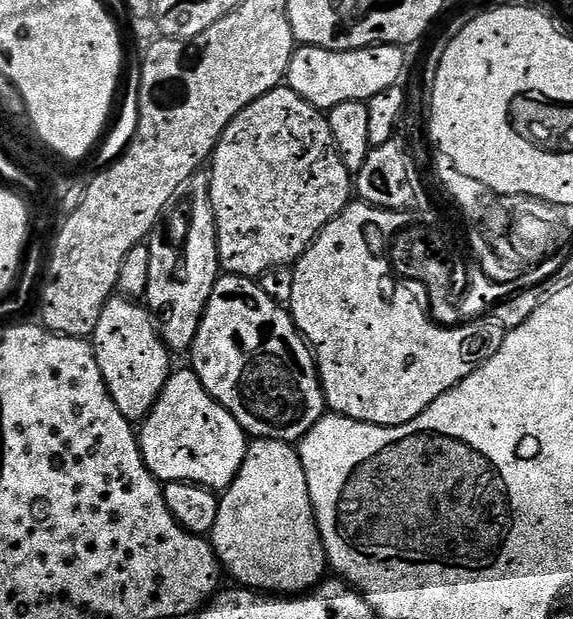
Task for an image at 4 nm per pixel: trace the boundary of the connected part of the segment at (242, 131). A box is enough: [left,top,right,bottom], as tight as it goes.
[209,86,353,278]

